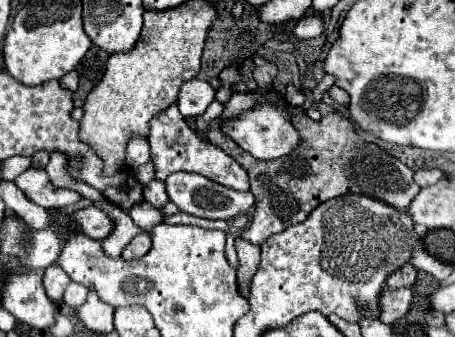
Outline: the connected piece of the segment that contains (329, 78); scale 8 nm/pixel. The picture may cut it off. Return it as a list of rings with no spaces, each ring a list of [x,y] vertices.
[[[325,74],[321,82],[319,82],[319,84],[317,85],[317,88],[313,90],[315,101],[320,102],[324,92],[327,91],[334,84],[335,78],[330,74]]]

